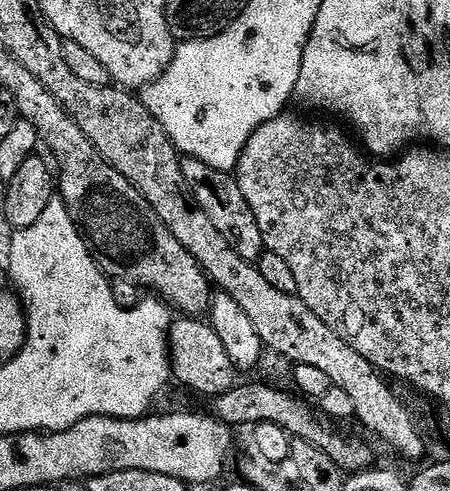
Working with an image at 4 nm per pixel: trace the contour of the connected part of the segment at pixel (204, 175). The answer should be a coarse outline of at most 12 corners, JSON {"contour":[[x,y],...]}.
{"contour":[[182,157],[203,212],[243,256],[266,253],[259,220],[228,170]]}

